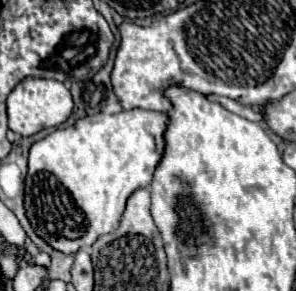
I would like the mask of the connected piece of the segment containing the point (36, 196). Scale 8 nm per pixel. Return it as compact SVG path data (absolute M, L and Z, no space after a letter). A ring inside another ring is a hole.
M130 110L118 114L94 114L76 120L70 128L58 128L46 138L32 144L28 154L28 174L24 184L24 208L34 232L46 240L54 250L70 256L76 254L84 244L92 246L98 236L110 234L118 228L128 196L144 186L150 186L152 174L162 158L162 132L166 130L166 114L150 110ZM60 184L70 192L80 212L66 212L66 194L60 194Z

